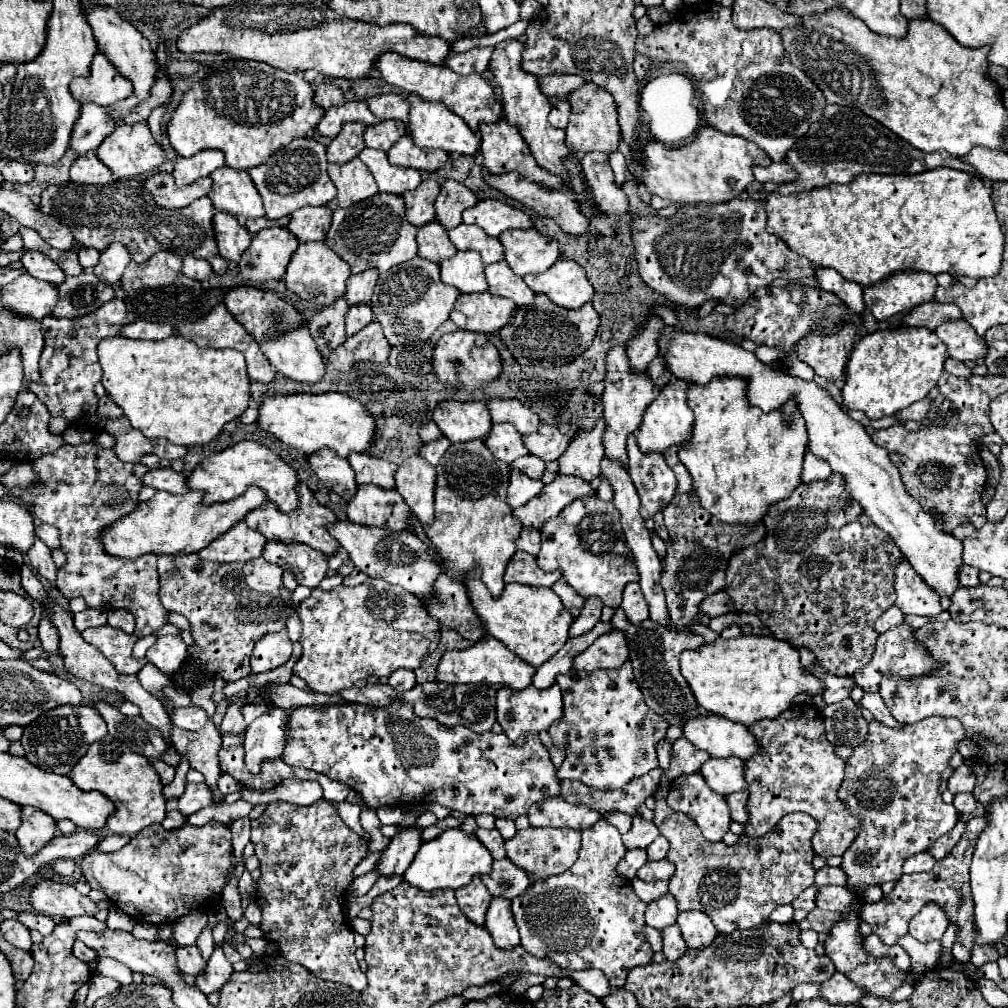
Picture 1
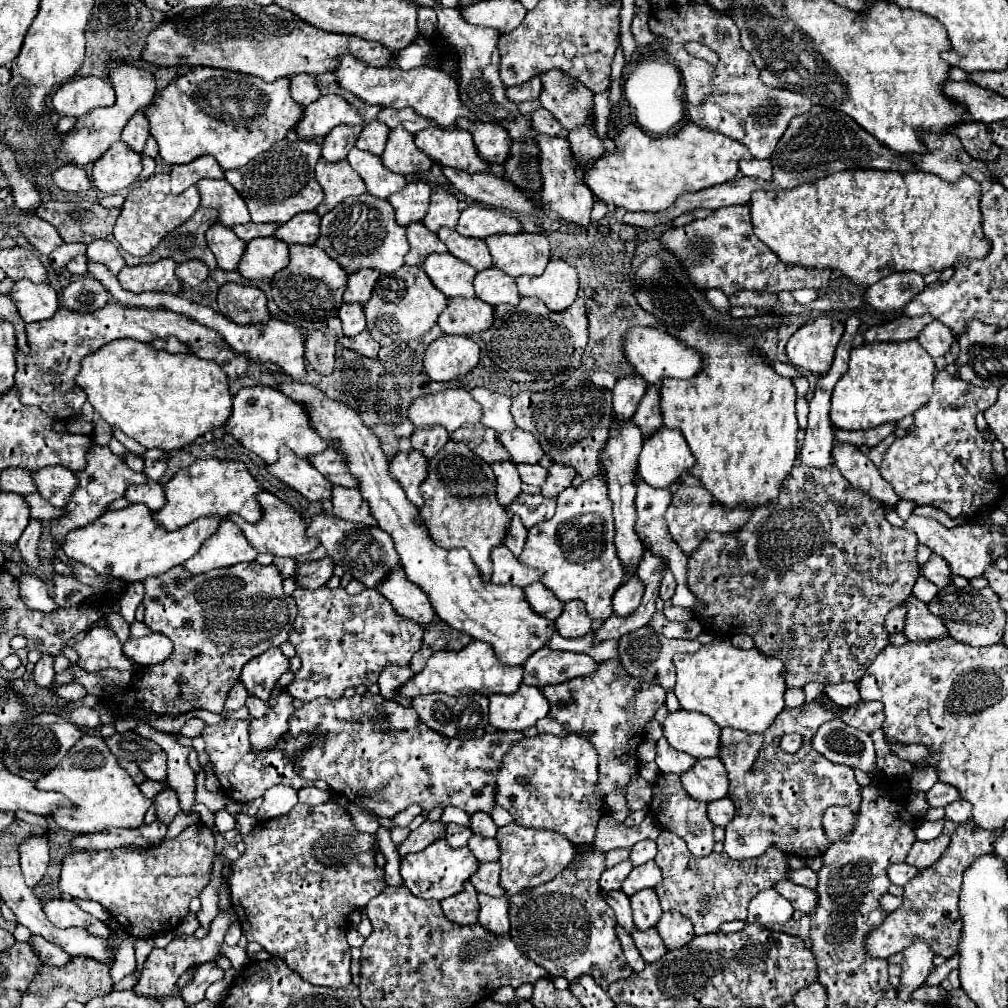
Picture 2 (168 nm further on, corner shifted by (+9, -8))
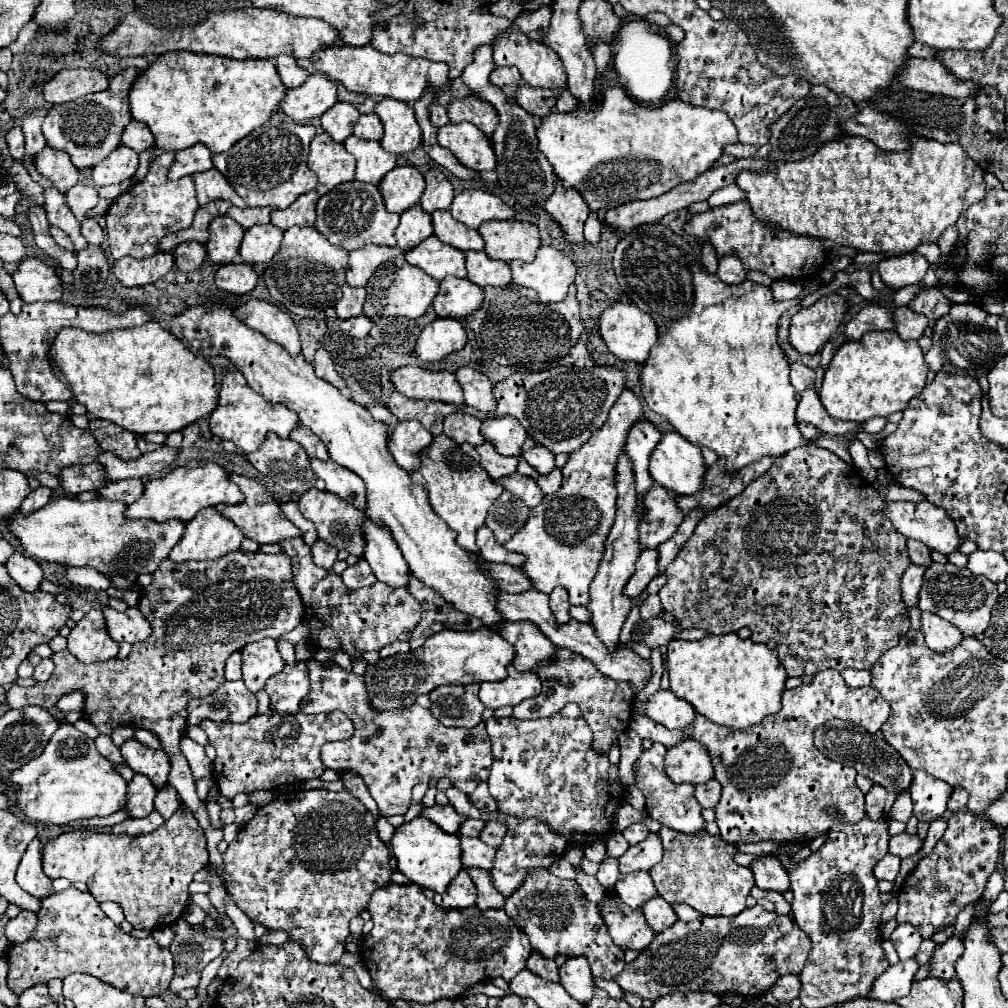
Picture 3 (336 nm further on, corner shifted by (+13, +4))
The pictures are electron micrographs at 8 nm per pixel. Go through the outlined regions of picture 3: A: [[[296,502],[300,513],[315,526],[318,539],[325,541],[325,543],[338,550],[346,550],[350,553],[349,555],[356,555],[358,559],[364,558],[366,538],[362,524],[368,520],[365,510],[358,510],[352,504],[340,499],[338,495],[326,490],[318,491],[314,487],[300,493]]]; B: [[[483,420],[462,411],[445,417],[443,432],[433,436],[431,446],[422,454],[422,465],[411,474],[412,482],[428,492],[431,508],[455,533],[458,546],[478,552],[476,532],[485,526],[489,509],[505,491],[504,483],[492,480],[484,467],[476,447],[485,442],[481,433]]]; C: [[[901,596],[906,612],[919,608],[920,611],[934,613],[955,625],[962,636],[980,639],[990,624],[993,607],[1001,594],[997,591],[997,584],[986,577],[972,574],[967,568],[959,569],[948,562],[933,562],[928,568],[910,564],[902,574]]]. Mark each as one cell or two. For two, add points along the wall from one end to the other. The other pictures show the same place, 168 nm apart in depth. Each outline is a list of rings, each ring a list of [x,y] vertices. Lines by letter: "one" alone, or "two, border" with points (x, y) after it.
A: one
B: two, border (442, 432), (461, 443), (469, 442), (475, 447)
C: two, border (926, 568), (918, 594), (917, 607)

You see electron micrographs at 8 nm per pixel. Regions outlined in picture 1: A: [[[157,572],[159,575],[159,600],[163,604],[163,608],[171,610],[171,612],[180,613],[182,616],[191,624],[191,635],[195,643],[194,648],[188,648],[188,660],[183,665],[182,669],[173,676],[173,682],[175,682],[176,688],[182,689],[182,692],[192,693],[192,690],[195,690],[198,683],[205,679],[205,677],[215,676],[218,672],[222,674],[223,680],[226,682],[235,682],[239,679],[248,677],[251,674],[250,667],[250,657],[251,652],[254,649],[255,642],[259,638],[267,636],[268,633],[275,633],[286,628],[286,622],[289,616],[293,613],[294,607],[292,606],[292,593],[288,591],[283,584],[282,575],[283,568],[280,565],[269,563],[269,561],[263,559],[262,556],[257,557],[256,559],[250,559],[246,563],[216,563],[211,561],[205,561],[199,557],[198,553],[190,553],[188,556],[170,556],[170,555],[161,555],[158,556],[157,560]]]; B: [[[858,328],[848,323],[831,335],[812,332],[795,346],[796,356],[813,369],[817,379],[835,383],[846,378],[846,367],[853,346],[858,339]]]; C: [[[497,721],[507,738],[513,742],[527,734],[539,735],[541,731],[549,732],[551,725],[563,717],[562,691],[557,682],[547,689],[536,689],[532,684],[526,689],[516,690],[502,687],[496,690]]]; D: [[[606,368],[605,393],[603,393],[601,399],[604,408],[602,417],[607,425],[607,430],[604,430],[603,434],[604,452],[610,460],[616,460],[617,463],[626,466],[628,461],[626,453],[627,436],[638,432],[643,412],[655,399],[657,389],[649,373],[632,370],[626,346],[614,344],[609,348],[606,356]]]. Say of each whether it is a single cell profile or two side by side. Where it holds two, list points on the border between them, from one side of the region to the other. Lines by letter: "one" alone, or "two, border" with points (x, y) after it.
A: one
B: one
C: one
D: one

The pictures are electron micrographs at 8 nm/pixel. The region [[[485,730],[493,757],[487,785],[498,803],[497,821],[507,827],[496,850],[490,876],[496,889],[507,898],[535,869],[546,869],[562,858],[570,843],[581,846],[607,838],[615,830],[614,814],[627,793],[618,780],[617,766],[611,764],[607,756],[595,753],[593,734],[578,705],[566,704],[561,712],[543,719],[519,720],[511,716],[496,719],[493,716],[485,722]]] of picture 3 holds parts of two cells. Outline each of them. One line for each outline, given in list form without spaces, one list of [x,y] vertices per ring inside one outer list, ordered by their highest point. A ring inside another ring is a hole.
[[[566,704],[565,708],[561,712],[556,713],[553,717],[535,719],[535,720],[519,720],[515,717],[505,717],[502,719],[496,719],[494,716],[485,722],[485,730],[487,731],[487,737],[491,742],[491,754],[493,762],[490,768],[490,773],[487,779],[487,785],[490,790],[490,794],[498,803],[499,813],[505,813],[510,816],[519,817],[521,819],[535,817],[540,821],[546,823],[550,829],[562,833],[562,836],[569,841],[572,845],[586,845],[590,841],[596,841],[596,839],[605,839],[607,836],[615,830],[614,817],[616,809],[625,798],[627,793],[624,787],[622,787],[620,780],[618,780],[618,768],[609,762],[607,756],[599,756],[593,749],[593,734],[591,733],[590,726],[586,724],[586,721],[582,718],[582,712],[575,704]]]
[[[498,813],[498,820],[507,827],[502,843],[496,850],[494,866],[490,870],[491,880],[496,889],[509,897],[516,889],[519,889],[526,877],[535,869],[546,869],[560,857],[564,856],[570,842],[562,833],[550,829],[546,823],[535,817],[521,819],[505,813]]]

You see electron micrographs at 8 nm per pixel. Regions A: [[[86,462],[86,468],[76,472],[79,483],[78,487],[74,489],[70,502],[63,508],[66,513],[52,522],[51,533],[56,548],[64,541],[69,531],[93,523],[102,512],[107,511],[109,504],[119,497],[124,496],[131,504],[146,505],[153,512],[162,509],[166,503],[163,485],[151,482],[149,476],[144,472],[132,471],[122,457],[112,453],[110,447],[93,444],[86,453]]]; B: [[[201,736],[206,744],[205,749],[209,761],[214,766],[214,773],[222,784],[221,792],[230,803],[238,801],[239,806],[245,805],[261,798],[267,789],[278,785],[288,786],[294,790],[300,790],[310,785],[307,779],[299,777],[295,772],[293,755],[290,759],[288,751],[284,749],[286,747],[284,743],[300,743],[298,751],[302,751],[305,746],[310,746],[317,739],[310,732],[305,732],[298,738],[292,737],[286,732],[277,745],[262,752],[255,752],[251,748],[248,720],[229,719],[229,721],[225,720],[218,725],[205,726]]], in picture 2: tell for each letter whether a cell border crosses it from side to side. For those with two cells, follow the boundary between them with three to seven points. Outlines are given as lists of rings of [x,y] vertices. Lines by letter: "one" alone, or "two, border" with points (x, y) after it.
A: two, border (149, 482), (131, 484), (123, 492), (124, 495)
B: one

